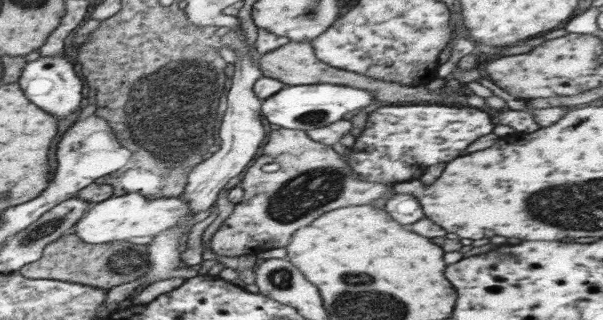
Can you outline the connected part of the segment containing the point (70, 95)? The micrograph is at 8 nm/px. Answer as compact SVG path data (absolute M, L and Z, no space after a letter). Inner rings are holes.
M65 54L42 56L26 63L21 72L21 78L19 78L19 86L33 104L37 104L45 112L53 114L58 120L69 116L81 104L83 81L75 73L73 62Z

